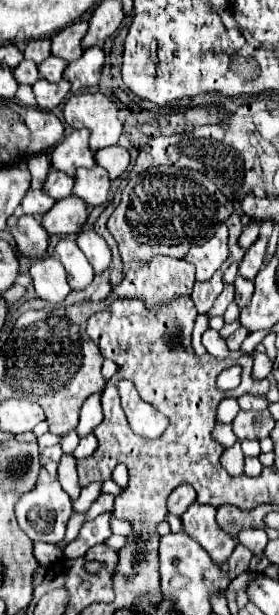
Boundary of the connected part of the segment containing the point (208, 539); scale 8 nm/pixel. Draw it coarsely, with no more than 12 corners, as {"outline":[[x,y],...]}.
{"outline":[[193,503],[183,531],[221,571],[229,571],[231,539],[215,523],[215,507]]}

